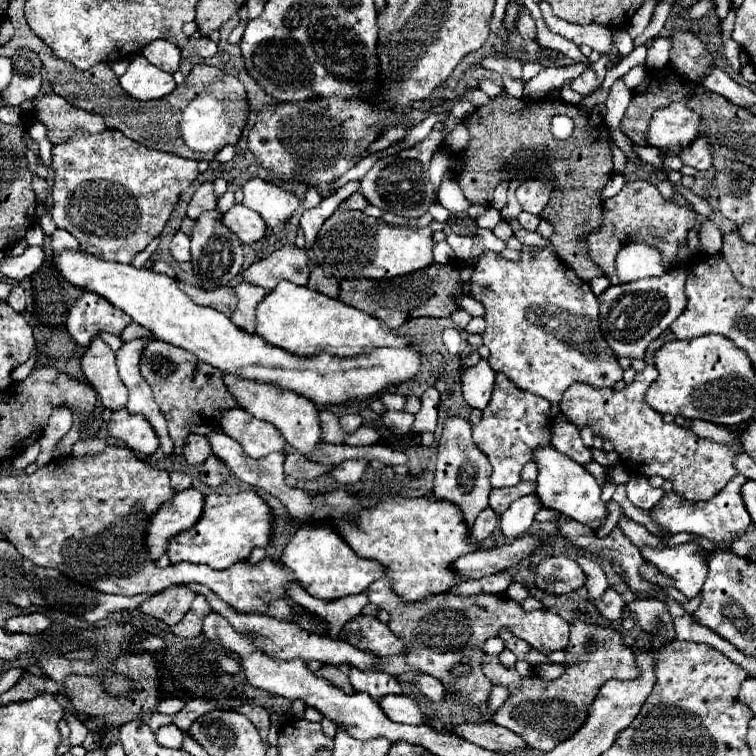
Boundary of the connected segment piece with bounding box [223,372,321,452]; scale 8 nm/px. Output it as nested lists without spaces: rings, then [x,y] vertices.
[[[223,372],[223,382],[227,390],[231,390],[231,396],[239,402],[239,408],[249,412],[251,416],[265,420],[269,424],[275,424],[275,428],[283,434],[283,438],[299,452],[311,452],[321,442],[321,428],[317,418],[317,406],[291,390],[283,390],[281,386],[269,386],[269,382],[249,382],[247,378],[235,378],[235,374]]]

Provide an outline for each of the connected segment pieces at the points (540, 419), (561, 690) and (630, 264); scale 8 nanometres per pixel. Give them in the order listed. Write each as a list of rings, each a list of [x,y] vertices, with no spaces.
[[[503,374],[495,376],[495,390],[489,406],[483,410],[483,418],[473,426],[473,440],[481,452],[489,458],[493,466],[491,484],[493,488],[515,486],[521,480],[521,468],[531,460],[531,454],[537,446],[547,444],[551,440],[551,418],[549,418],[549,402],[517,388]]]
[[[581,620],[571,622],[571,634],[565,656],[565,672],[555,680],[539,678],[535,672],[531,676],[521,676],[515,668],[507,668],[497,656],[483,658],[483,672],[495,686],[505,686],[509,698],[493,714],[493,724],[505,726],[519,736],[523,736],[531,748],[549,752],[559,742],[571,738],[587,720],[587,710],[597,698],[599,688],[607,680],[631,680],[639,676],[639,666],[635,662],[635,652],[631,646],[623,644],[623,636],[613,628],[601,628]]]
[[[631,242],[629,246],[623,246],[623,250],[617,254],[617,274],[621,282],[661,276],[661,256],[653,246]]]

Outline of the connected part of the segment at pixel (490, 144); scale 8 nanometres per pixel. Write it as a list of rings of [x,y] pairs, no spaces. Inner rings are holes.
[[[501,96],[493,98],[493,108],[491,102],[485,104],[485,118],[467,118],[465,124],[471,132],[471,142],[475,142],[469,150],[461,152],[463,156],[463,172],[459,174],[459,182],[461,188],[467,196],[467,200],[471,204],[491,204],[493,200],[493,190],[501,180],[515,180],[515,178],[535,178],[541,182],[551,182],[555,192],[563,192],[557,194],[557,198],[551,198],[549,204],[543,208],[541,212],[541,220],[547,220],[553,224],[555,232],[551,236],[551,244],[559,250],[559,254],[563,256],[563,260],[567,266],[572,268],[579,278],[583,280],[591,280],[595,276],[601,276],[601,270],[591,262],[589,252],[587,252],[587,234],[591,232],[591,228],[595,228],[599,224],[599,216],[601,216],[601,200],[599,194],[605,186],[605,182],[611,176],[611,130],[605,124],[597,124],[597,126],[587,126],[589,116],[583,114],[579,110],[579,106],[573,104],[565,104],[559,98],[511,98],[511,96]],[[557,114],[565,114],[575,122],[573,134],[567,140],[555,140],[551,134],[551,118]]]

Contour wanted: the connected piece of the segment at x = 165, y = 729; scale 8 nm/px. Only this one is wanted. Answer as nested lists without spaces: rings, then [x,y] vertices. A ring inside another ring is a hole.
[[[167,724],[155,732],[155,738],[157,738],[157,744],[161,744],[165,748],[181,748],[183,732],[175,724]]]

